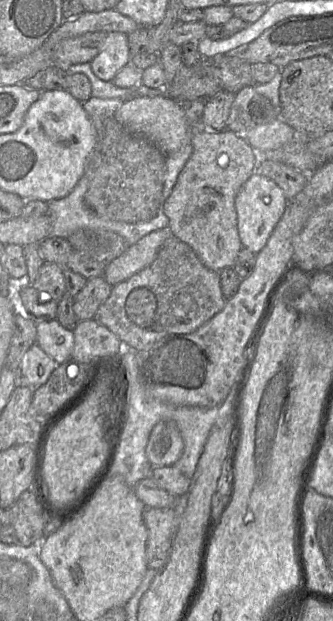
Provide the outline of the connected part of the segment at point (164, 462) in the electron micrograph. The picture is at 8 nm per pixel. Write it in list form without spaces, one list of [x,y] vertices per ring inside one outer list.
[[[161,420],[152,429],[146,455],[153,467],[172,466],[180,458],[184,441],[173,420]]]

